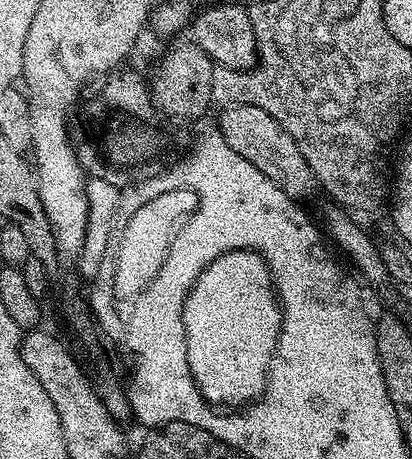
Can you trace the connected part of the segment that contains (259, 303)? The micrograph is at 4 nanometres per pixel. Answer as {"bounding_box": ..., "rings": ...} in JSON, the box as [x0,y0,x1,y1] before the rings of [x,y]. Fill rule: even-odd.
{"bounding_box":[182,249,280,411],"rings":[[[235,249],[218,255],[218,259],[198,275],[194,287],[186,295],[182,323],[190,375],[194,375],[194,383],[209,405],[236,411],[264,394],[272,357],[276,354],[276,340],[280,338],[280,298],[276,296],[276,285],[262,254],[253,249]]]}

